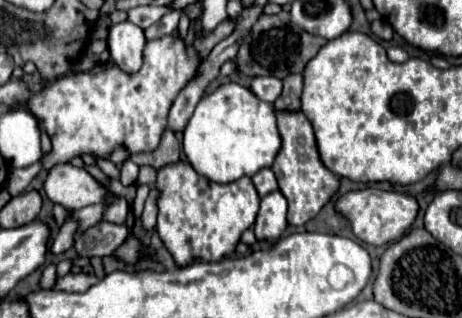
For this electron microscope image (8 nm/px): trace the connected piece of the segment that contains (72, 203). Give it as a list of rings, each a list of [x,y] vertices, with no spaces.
[[[66,162],[56,164],[48,172],[44,192],[52,202],[62,204],[66,210],[76,210],[100,202],[106,190],[98,186],[98,182],[84,168],[76,168]]]

